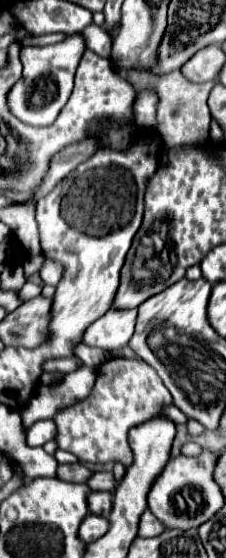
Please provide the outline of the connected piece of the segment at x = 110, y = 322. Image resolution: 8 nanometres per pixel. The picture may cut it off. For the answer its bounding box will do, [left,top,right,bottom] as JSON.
[83,308,137,350]

